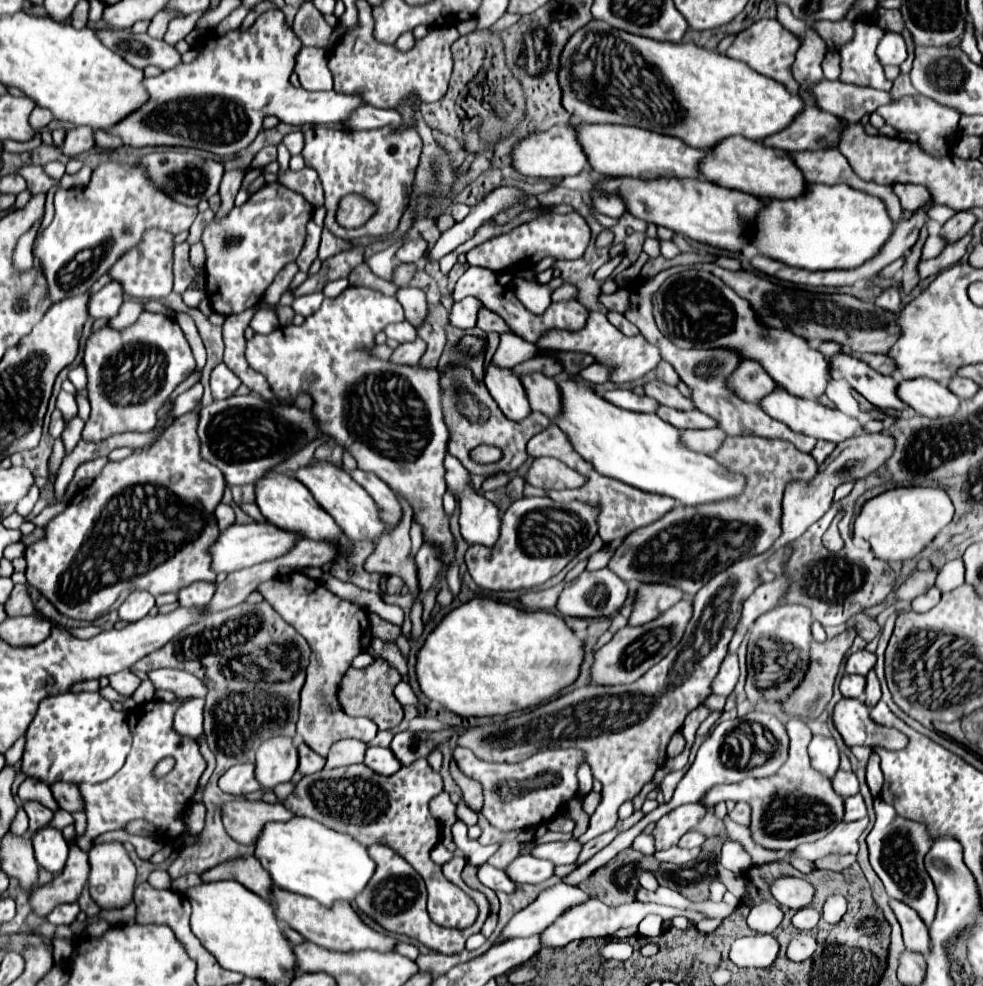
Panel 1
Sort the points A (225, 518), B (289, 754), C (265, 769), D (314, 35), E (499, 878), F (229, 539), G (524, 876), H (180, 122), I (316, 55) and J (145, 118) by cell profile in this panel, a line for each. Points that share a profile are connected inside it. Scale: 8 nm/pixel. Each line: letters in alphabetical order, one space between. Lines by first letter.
A
B C
D
E
F
G
H J
I

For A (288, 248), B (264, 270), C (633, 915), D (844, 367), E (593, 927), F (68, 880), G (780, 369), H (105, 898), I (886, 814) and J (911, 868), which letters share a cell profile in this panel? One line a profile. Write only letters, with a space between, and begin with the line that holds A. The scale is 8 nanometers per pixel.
A B
C E
D
F
G
H
I J

